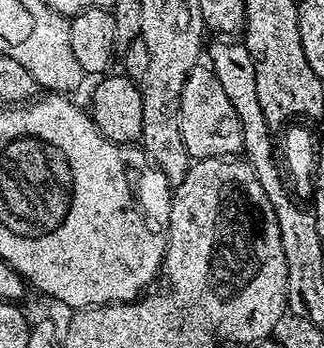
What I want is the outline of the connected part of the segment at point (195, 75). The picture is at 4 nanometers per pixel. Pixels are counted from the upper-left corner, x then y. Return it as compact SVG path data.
M206 69L192 70L181 88L179 124L181 139L191 156L225 158L242 151L241 128L232 105L229 104L229 98L225 96L225 92L221 92L221 84L217 84Z

